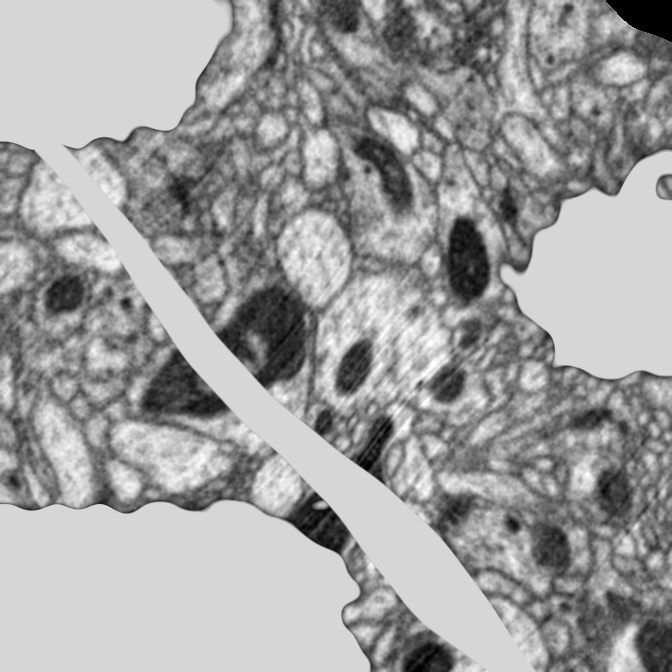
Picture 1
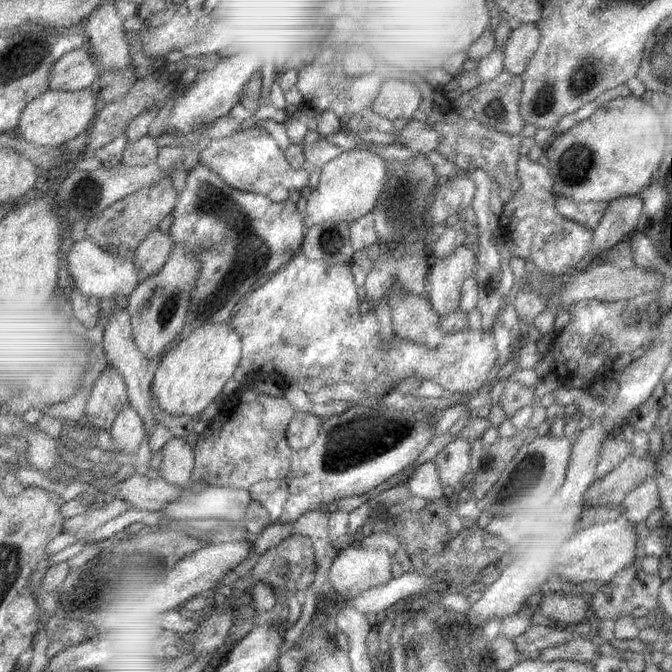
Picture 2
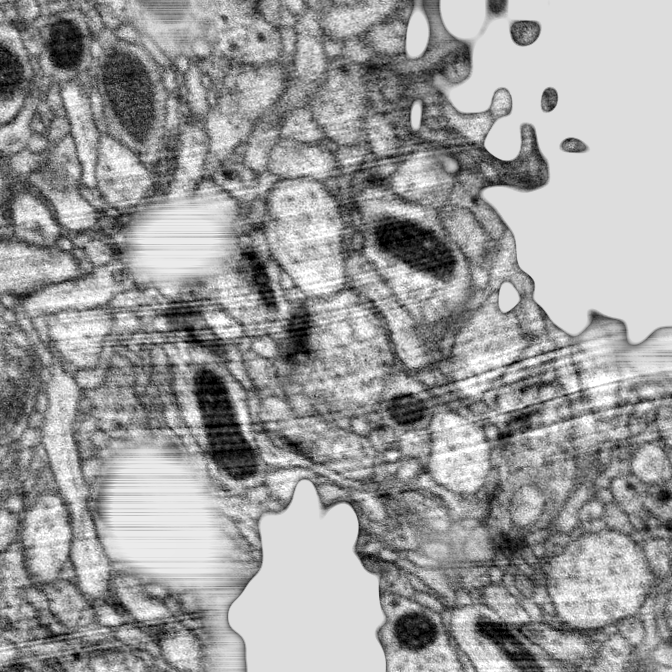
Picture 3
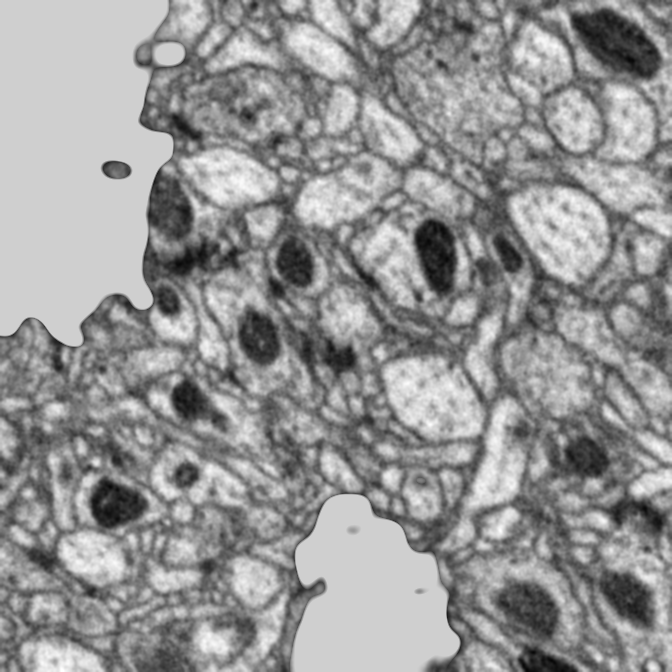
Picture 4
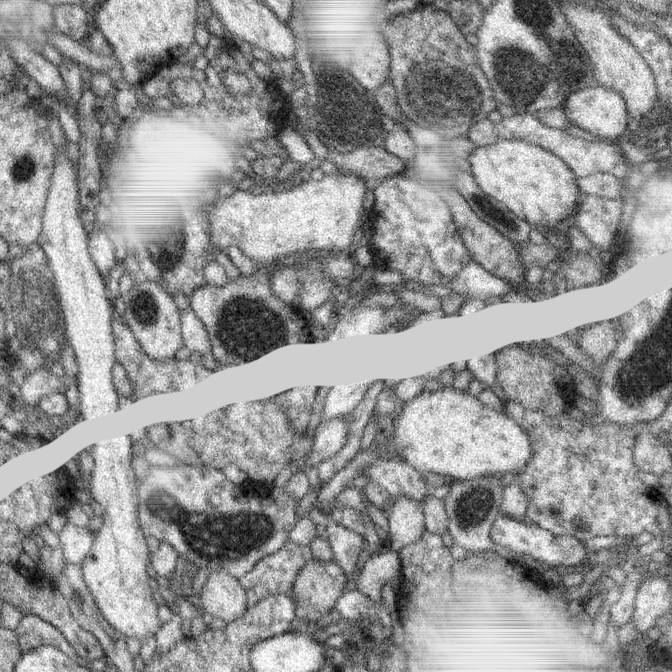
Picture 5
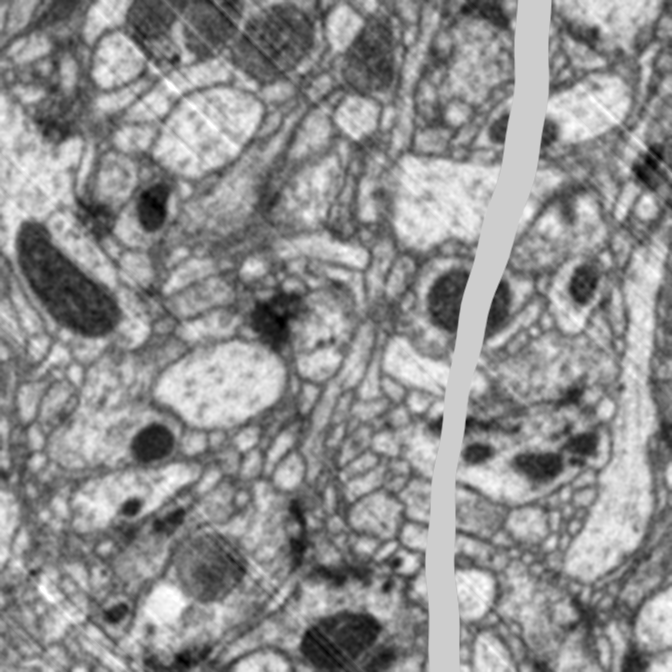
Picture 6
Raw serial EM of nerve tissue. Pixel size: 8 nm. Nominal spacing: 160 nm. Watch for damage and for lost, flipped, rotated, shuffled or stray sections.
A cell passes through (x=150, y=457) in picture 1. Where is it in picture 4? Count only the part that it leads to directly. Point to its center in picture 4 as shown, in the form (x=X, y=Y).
(x=344, y=197)

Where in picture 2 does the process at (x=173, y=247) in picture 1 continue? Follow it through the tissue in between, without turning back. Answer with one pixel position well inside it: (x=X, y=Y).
(x=119, y=343)

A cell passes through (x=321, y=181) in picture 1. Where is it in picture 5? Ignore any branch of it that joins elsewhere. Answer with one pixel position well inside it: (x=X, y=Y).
(x=405, y=525)

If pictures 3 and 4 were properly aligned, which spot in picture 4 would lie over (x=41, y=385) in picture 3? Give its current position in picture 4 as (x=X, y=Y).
(x=207, y=605)

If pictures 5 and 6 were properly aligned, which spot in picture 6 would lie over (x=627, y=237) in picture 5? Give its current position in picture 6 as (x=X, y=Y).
(x=76, y=203)

